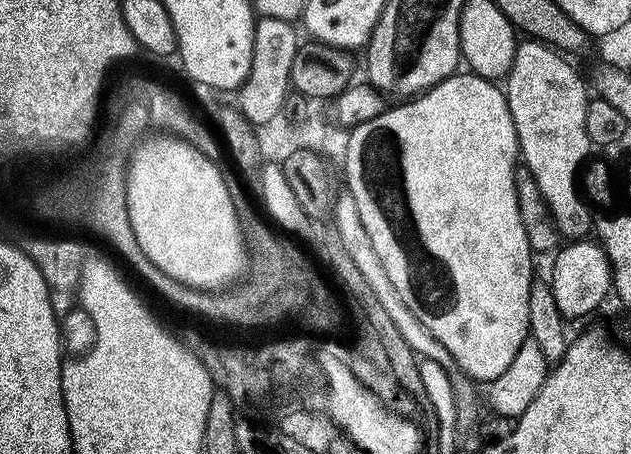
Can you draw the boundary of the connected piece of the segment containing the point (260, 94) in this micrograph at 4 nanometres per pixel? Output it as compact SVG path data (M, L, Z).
M260 17L254 27L254 47L250 59L250 71L238 90L238 106L249 123L255 127L267 126L271 119L285 112L284 100L290 94L291 64L302 44L296 34L297 26L291 21Z

